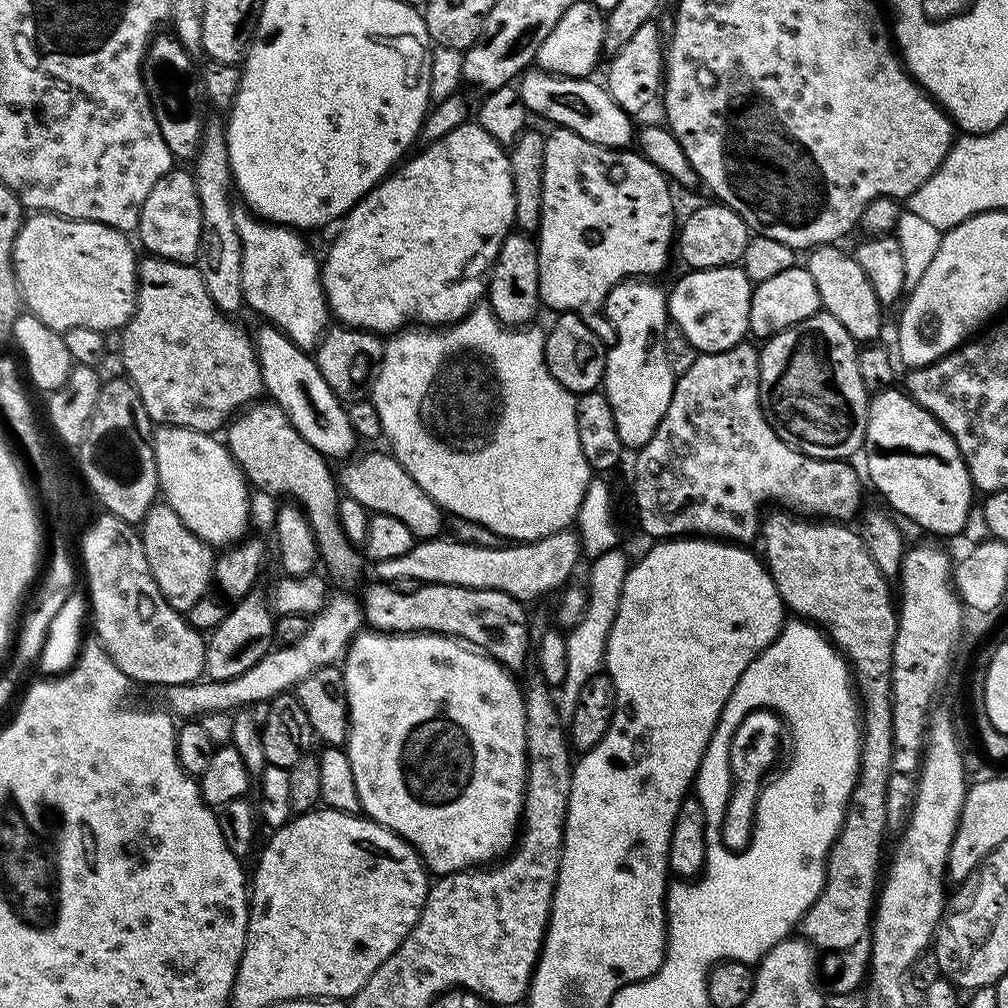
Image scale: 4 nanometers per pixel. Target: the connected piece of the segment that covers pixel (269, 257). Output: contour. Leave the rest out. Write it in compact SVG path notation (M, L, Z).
M238 206L234 208L234 226L236 226L238 230L238 236L242 242L242 294L245 302L245 307L247 309L252 308L258 315L266 318L267 323L273 325L273 327L279 329L284 336L290 338L292 342L299 349L303 350L303 352L311 353L315 351L315 348L320 343L321 337L327 331L327 328L330 324L330 313L328 310L327 300L324 296L324 288L321 286L320 282L320 274L321 267L319 259L315 258L315 256L310 252L307 244L292 230L288 228L284 228L282 226L276 226L274 222L270 222L272 224L262 224L253 213L251 213L248 209L242 206Z

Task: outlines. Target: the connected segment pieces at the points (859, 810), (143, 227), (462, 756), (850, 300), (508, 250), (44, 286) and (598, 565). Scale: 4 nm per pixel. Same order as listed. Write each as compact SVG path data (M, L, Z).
M776 510L762 524L764 552L762 560L774 586L778 590L785 609L793 617L807 620L819 626L824 635L846 657L854 673L854 684L858 689L858 700L862 705L862 735L860 738L860 775L852 796L848 799L848 810L844 813L844 825L828 852L828 870L824 878L824 890L810 906L798 928L803 939L813 949L822 953L822 976L832 980L832 988L838 995L852 992L860 983L865 983L870 972L872 958L872 925L874 905L878 899L878 881L882 876L880 855L884 852L884 832L889 831L886 822L886 782L892 773L894 754L894 722L892 721L892 651L896 637L897 605L894 592L888 589L889 577L874 566L874 558L866 550L859 531L848 529L844 522L817 522L812 518L801 518L787 510Z
M184 166L173 167L172 171L162 174L150 194L146 194L146 202L142 202L138 214L138 226L135 235L140 236L139 247L145 248L147 255L161 260L173 260L179 264L192 264L198 254L198 242L202 234L202 210L198 206L198 192L194 186L194 178L191 171Z
M364 630L348 645L342 661L344 689L348 703L348 743L350 771L354 774L354 787L358 790L360 807L367 819L383 828L398 833L420 853L425 868L437 877L451 872L464 872L468 868L488 866L513 851L522 828L524 814L524 786L528 779L528 751L526 750L526 716L524 693L511 671L485 656L483 652L461 642L454 636L441 636L439 632L374 632Z
M821 244L819 248L813 248L807 253L808 261L806 267L810 278L814 278L814 286L818 286L818 298L823 311L829 312L842 326L846 326L846 334L850 334L861 345L871 344L879 341L880 331L884 328L884 316L880 299L874 294L874 286L870 286L870 278L858 266L855 255L851 251L843 252L836 244Z
M516 230L507 236L492 263L492 271L486 277L486 304L492 313L499 318L505 326L528 326L533 323L536 316L536 307L541 307L540 287L538 286L538 258L540 249L537 241L531 235Z
M32 214L29 217L16 231L12 247L12 269L23 307L46 322L50 330L61 334L74 326L90 326L90 330L103 333L123 329L136 309L138 287L138 255L134 244L132 249L128 241L131 239L116 228L89 220L67 220L64 216L51 214Z
M617 548L606 551L592 560L588 566L590 568L588 570L588 584L586 583L585 609L577 623L566 634L566 678L558 686L558 695L555 697L560 721L565 726L571 725L574 718L578 698L582 694L582 686L586 686L586 682L590 682L590 678L601 675L604 668L605 646L610 626L613 625L613 620L616 617L622 586L630 567L630 560L627 560L622 550Z

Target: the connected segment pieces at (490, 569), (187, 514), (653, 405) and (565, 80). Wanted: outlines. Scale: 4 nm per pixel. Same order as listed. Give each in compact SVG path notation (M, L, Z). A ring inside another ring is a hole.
M564 529L542 539L501 544L498 547L463 544L451 538L417 540L415 546L402 554L402 558L375 562L374 570L375 579L380 582L414 578L417 585L445 584L468 589L492 588L506 592L521 602L529 602L528 600L534 600L540 594L563 587L570 580L568 578L581 558L579 535L573 529Z
M157 427L152 441L154 458L157 460L157 482L163 503L169 504L175 510L178 518L182 518L184 525L195 536L213 546L232 546L249 531L247 528L250 485L228 453L227 447L221 441L219 444L216 439L215 435L195 432L189 428Z
M633 278L623 280L610 290L604 300L602 309L607 323L612 325L614 339L607 349L608 361L604 371L602 391L604 397L610 402L610 410L614 410L614 426L618 426L618 438L622 438L625 449L639 450L654 438L654 430L658 430L658 422L662 422L662 414L666 414L666 406L670 406L670 394L674 377L668 357L664 354L664 331L668 329L670 317L668 314L668 297L665 289L652 284L648 278Z
M528 70L519 77L518 91L524 107L533 117L541 116L549 120L549 125L565 128L586 142L594 142L603 148L627 149L633 143L633 117L614 98L603 83L595 84L595 79L579 76L555 76L552 72Z

